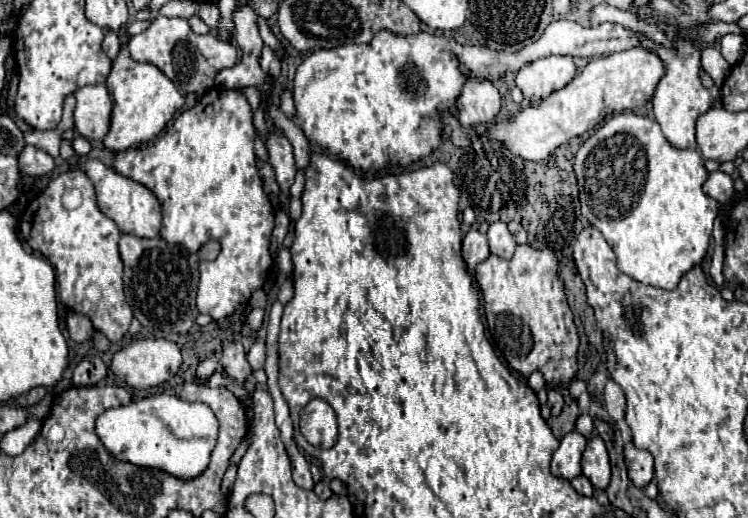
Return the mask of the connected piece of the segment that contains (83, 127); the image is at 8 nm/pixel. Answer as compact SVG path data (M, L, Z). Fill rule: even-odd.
M84 85L76 93L74 125L76 131L88 141L102 141L110 123L110 95L106 85Z

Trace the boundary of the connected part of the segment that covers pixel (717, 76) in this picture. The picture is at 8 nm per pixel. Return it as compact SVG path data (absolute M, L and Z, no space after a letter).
M710 47L710 49L702 51L702 69L712 77L716 87L722 87L724 79L730 75L732 67L716 47Z

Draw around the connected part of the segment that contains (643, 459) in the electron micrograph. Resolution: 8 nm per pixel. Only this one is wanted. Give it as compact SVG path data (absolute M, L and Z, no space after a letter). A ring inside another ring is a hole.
M626 443L624 445L624 461L626 461L628 475L634 481L634 485L646 487L652 481L652 477L654 477L654 457L648 451L638 449L634 443Z

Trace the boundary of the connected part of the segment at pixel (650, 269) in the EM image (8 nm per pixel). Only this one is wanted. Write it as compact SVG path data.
M622 111L604 121L592 137L588 137L574 157L574 173L578 179L582 215L594 225L608 245L614 249L618 269L632 279L674 289L688 269L702 261L712 239L712 225L718 217L718 201L704 193L708 171L698 149L676 149L660 131L660 125L634 111Z

